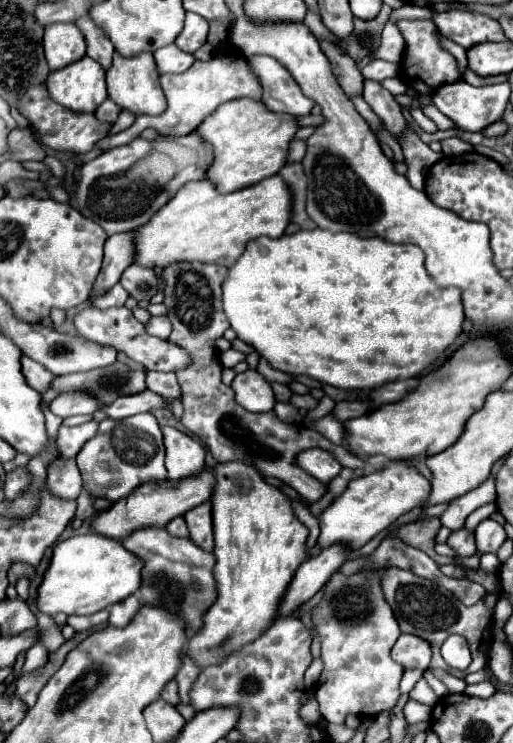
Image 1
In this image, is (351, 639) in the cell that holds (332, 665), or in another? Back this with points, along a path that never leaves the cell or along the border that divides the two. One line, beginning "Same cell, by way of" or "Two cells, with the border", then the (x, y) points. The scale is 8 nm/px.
Same cell, by way of (340, 655)

